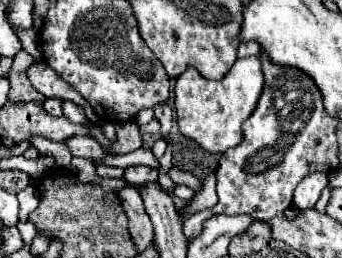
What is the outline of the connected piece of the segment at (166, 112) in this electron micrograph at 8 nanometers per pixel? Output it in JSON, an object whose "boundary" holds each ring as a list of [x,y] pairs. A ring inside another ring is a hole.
{"boundary":[[[167,103],[155,107],[155,119],[161,125],[161,135],[167,135],[171,131],[171,117],[173,117],[173,111],[171,111],[171,107]]]}

